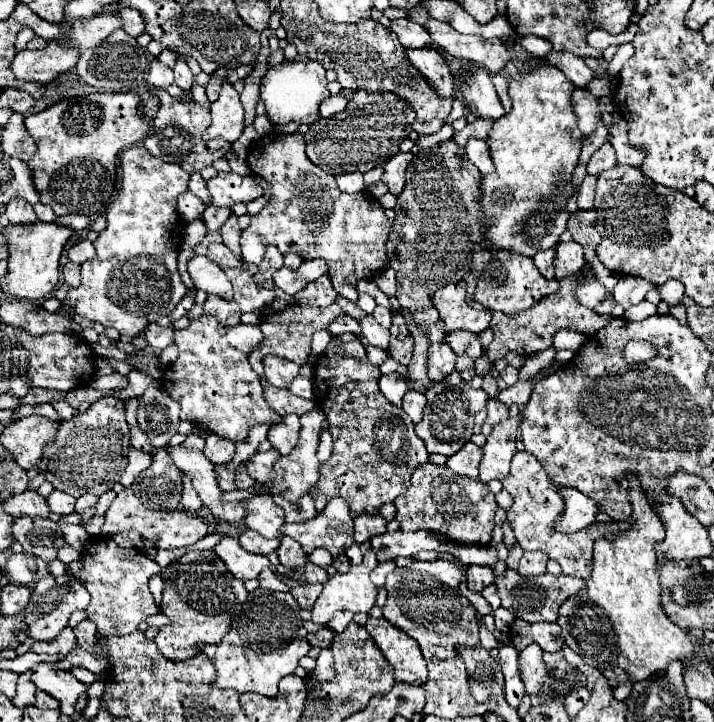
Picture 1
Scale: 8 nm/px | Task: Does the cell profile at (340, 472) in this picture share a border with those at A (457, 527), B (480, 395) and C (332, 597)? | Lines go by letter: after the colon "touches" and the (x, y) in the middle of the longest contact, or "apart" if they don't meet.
A: touches (410, 480)
B: touches (421, 440)
C: apart

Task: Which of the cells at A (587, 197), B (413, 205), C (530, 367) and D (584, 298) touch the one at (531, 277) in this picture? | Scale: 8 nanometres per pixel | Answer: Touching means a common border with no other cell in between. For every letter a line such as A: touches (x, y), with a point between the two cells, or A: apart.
A: apart
B: touches (472, 255)
C: apart
D: apart

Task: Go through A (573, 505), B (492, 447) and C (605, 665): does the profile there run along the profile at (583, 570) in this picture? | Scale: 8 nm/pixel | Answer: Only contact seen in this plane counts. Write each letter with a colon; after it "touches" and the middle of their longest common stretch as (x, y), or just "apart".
A: touches (562, 512)
B: touches (510, 466)
C: touches (606, 537)

